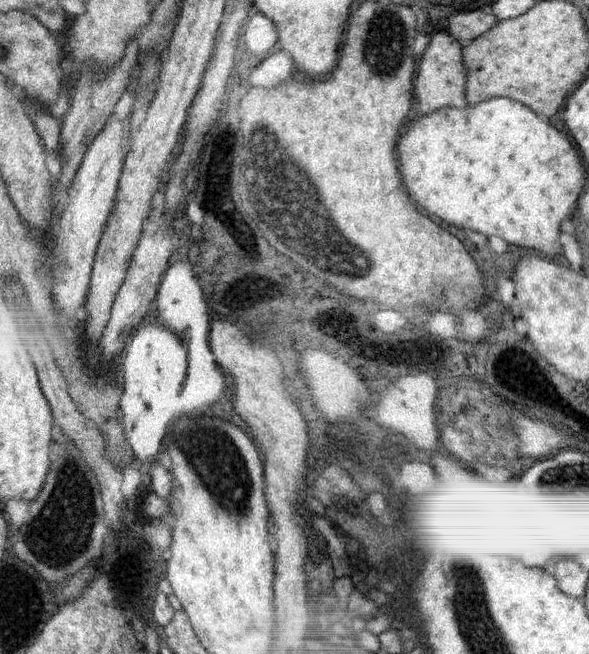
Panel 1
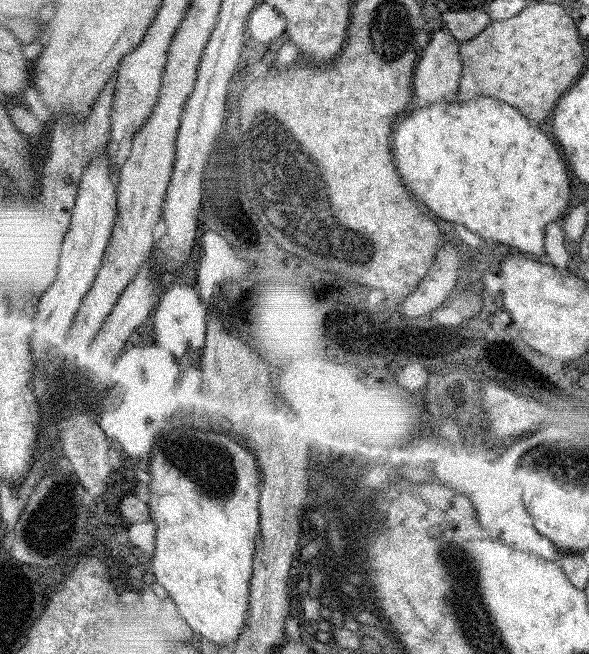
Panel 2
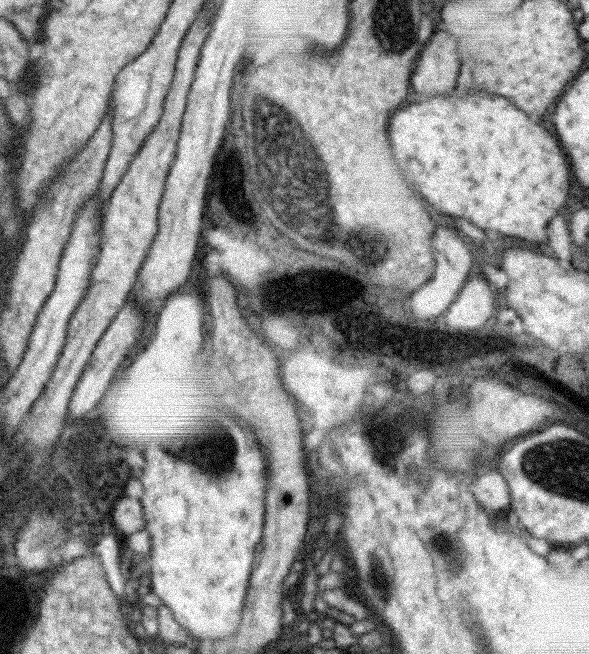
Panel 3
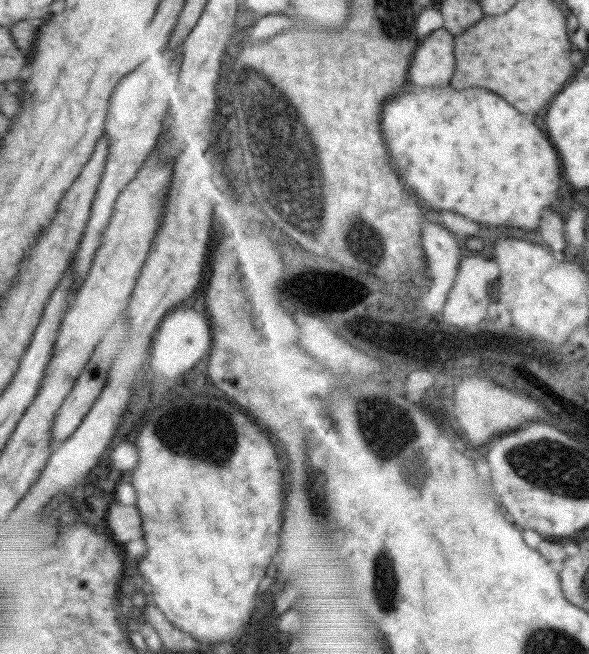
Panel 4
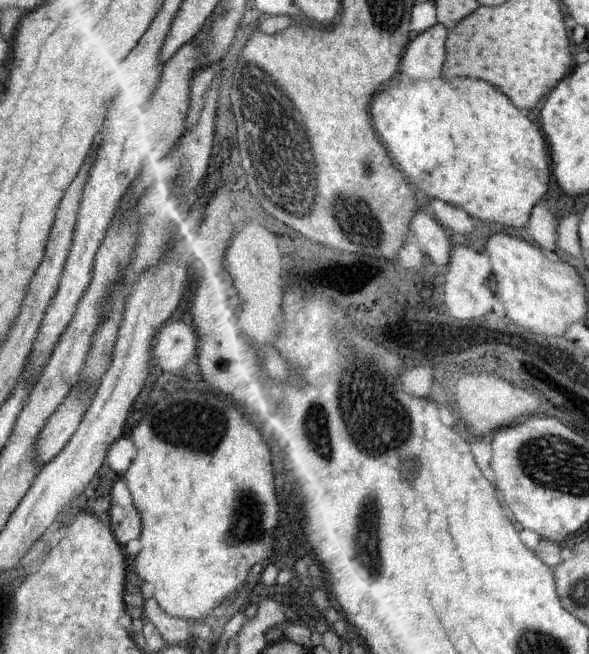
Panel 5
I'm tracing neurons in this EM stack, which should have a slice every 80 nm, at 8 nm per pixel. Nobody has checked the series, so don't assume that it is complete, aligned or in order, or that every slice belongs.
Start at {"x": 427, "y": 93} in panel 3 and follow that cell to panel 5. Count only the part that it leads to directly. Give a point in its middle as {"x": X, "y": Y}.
{"x": 425, "y": 57}

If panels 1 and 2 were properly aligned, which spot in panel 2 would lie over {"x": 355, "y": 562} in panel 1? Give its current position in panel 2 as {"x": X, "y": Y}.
{"x": 344, "y": 563}

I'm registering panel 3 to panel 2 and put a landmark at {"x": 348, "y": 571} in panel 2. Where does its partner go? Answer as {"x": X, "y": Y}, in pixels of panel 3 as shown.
{"x": 355, "y": 568}

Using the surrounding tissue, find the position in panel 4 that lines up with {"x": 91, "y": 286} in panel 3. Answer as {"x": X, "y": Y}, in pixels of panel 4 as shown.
{"x": 97, "y": 281}

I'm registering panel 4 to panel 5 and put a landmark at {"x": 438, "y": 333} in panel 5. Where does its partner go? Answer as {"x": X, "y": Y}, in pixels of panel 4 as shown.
{"x": 437, "y": 339}

